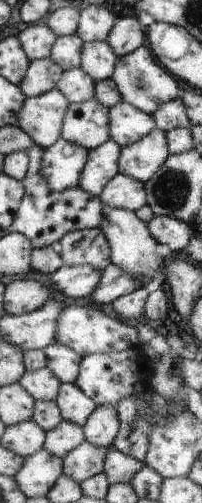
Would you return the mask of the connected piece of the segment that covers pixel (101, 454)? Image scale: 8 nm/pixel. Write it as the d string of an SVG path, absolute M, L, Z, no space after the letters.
M89 441L83 442L65 459L66 475L84 483L98 474L105 473L109 452L110 448L105 446L97 446Z

